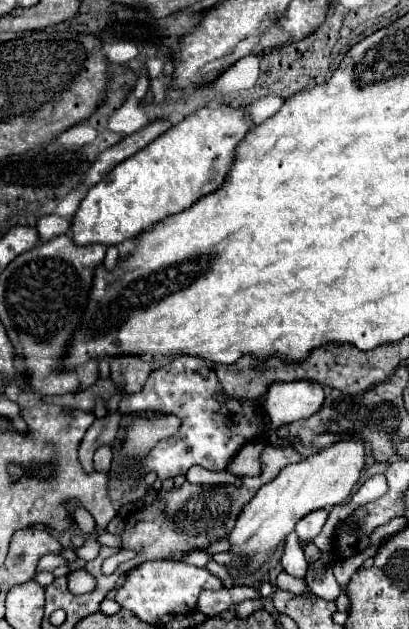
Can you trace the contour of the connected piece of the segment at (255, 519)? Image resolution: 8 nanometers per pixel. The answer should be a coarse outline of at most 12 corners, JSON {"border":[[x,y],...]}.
{"border":[[359,439],[287,465],[229,535],[247,575],[359,481]]}

